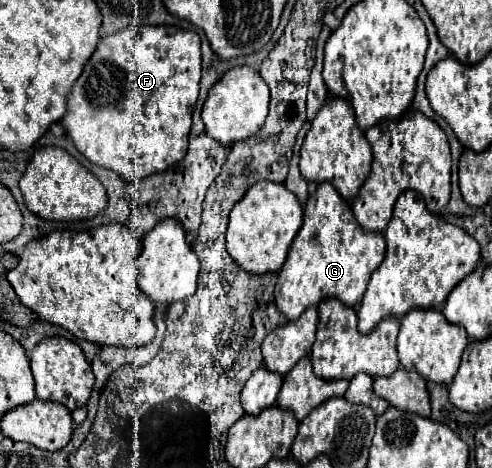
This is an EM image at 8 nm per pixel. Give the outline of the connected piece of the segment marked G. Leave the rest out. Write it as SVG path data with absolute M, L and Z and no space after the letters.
M322 182L304 206L304 226L294 238L288 258L278 272L274 290L276 306L288 320L298 320L306 308L318 306L320 300L328 296L336 296L342 304L356 306L366 292L372 272L382 264L384 256L384 236L360 228L352 216L350 204L330 182Z

